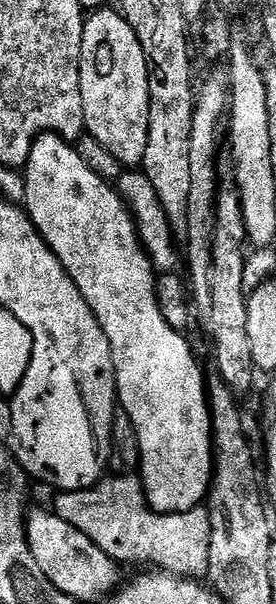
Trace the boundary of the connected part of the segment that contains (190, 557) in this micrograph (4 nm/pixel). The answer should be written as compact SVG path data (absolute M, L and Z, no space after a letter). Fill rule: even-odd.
M137 474L116 477L106 475L98 484L88 489L63 490L56 496L58 497L52 503L55 513L86 534L100 550L106 551L106 555L110 555L117 563L156 561L164 563L165 568L173 569L180 575L191 574L194 569L203 570L208 564L212 535L212 514L209 510L199 505L188 512L160 513L148 505L144 484Z

